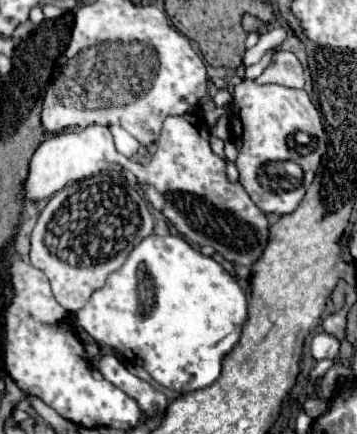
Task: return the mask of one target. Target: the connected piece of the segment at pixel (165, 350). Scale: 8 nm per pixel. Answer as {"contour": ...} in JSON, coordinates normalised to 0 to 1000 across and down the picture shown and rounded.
{"contour":[[[420,541],[370,574],[347,611],[303,638],[286,666],[263,671],[241,707],[213,726],[218,749],[258,781],[325,804],[364,836],[403,846],[437,882],[499,906],[532,906],[588,892],[611,873],[622,827],[655,804],[695,740],[695,707],[689,680],[661,643],[594,592],[571,592],[504,541]]]}

